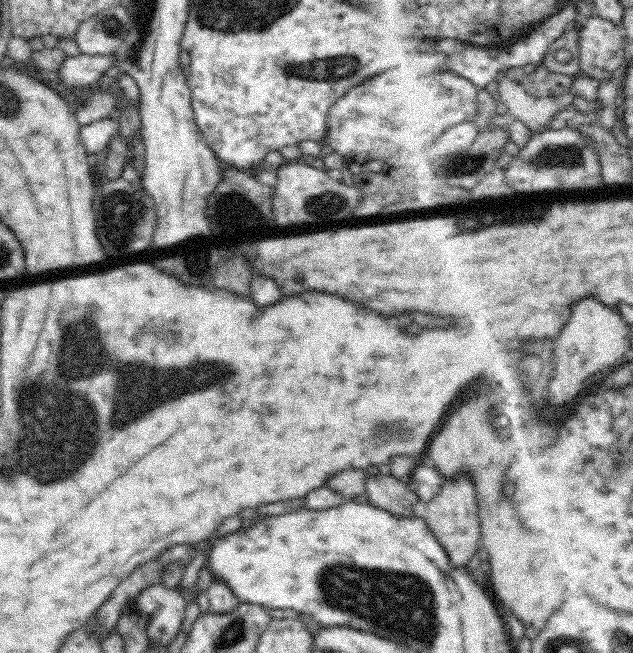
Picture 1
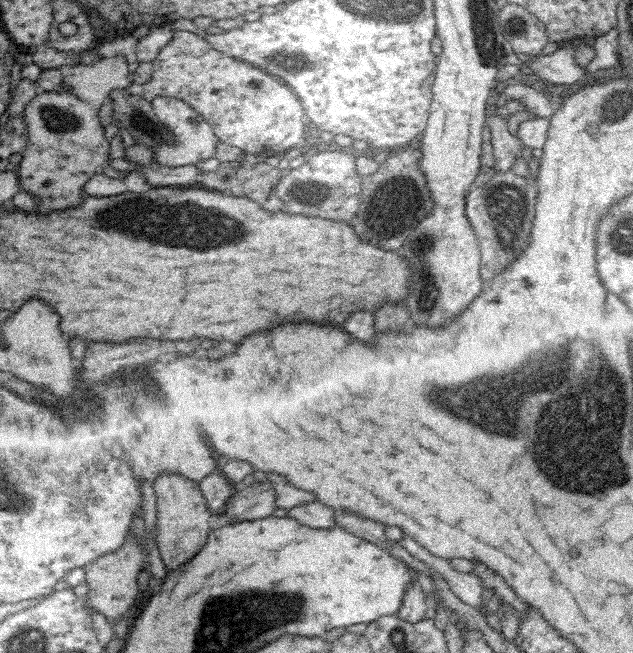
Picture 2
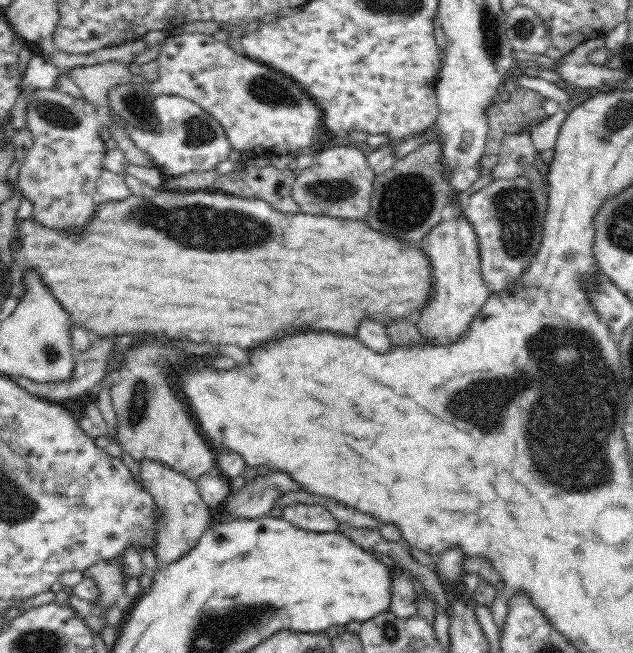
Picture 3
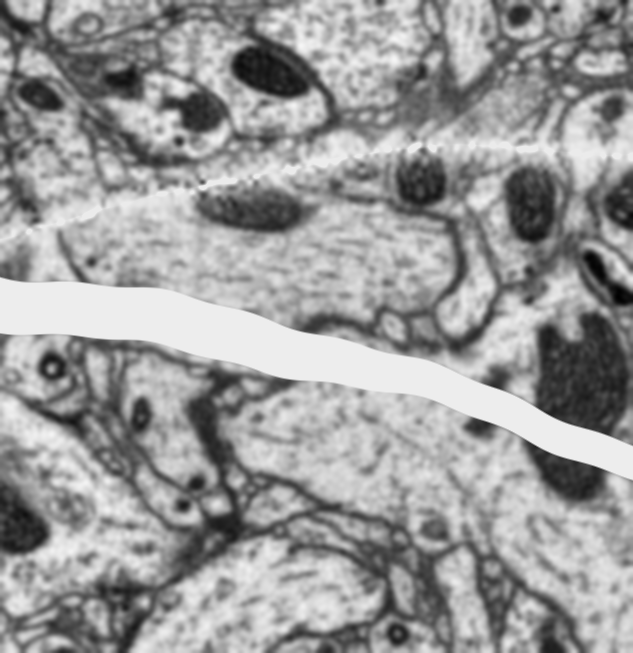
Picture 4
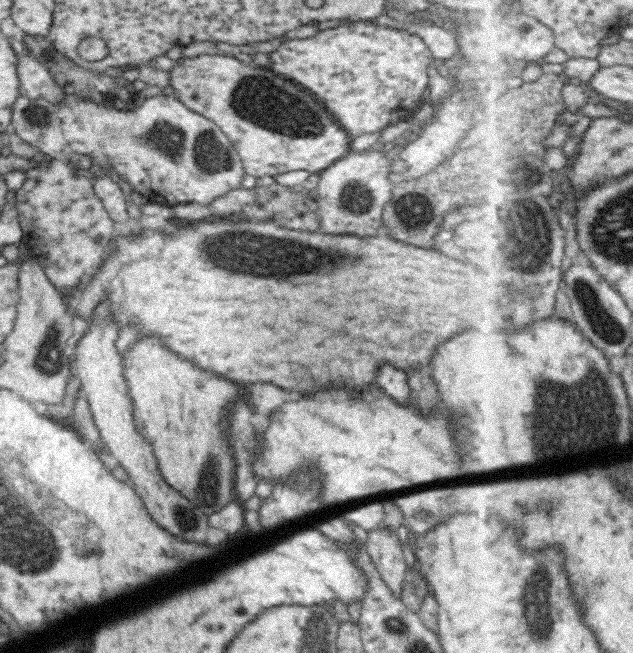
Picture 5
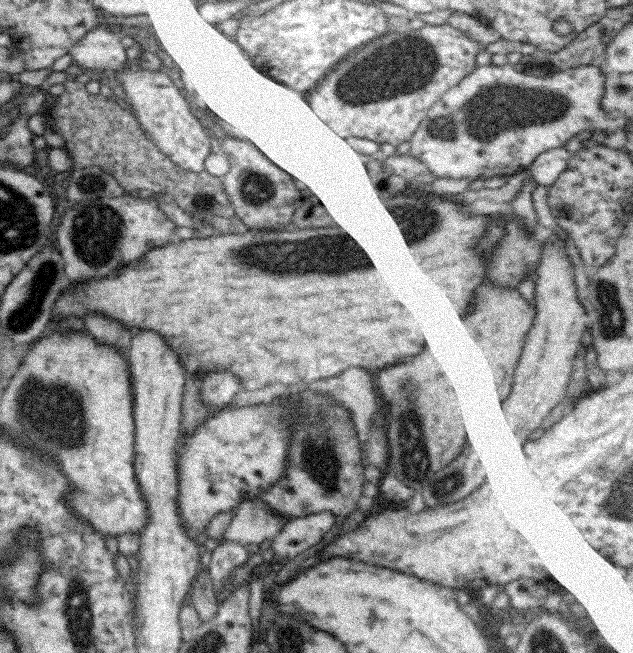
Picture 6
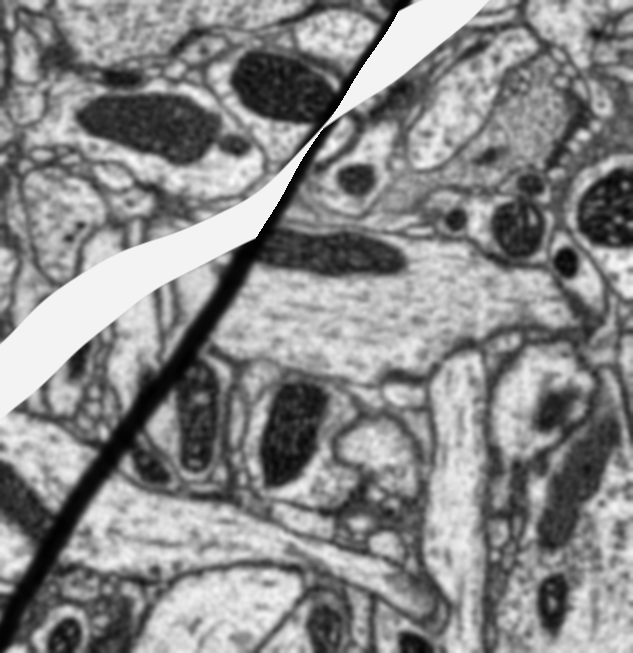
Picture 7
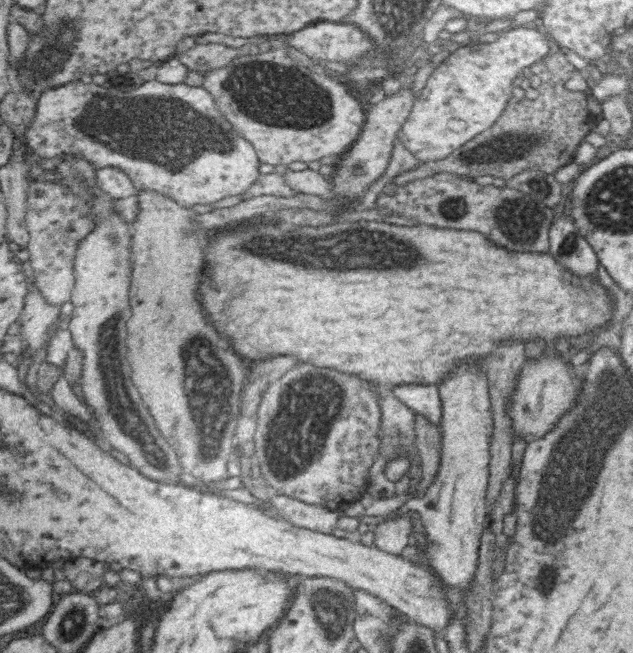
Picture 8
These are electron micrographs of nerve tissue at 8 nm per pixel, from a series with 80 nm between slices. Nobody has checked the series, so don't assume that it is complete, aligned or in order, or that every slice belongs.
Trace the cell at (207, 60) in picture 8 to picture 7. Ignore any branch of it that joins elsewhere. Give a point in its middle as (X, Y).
(207, 46)

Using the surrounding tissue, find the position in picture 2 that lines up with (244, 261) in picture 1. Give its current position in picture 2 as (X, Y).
(377, 289)

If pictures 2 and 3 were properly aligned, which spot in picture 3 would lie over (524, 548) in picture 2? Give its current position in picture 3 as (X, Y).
(518, 549)

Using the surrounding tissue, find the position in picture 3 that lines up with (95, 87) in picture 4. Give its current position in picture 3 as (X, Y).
(100, 101)

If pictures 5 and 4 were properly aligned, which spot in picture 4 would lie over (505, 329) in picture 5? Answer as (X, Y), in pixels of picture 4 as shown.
(515, 297)

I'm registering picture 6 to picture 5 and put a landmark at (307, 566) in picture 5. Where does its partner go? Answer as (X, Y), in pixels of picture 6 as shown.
(300, 594)

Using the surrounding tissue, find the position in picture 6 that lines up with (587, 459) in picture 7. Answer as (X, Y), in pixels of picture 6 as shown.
(32, 462)

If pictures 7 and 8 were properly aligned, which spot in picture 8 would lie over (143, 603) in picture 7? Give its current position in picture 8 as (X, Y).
(150, 597)

